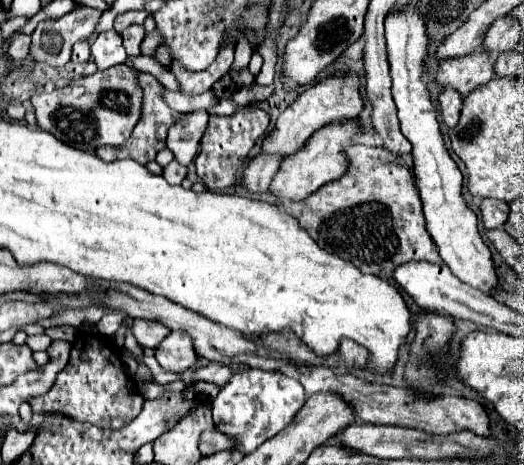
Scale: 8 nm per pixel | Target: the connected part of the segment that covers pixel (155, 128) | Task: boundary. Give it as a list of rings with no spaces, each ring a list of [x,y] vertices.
[[[141,73],[139,75],[139,83],[143,87],[143,113],[141,113],[141,121],[135,125],[133,129],[133,135],[129,137],[129,141],[121,147],[113,147],[113,145],[103,145],[99,147],[95,153],[103,159],[103,161],[117,161],[117,159],[135,159],[139,161],[141,165],[145,165],[147,161],[153,161],[157,151],[161,151],[165,147],[165,137],[167,137],[167,131],[171,125],[175,125],[177,121],[181,121],[181,117],[187,117],[189,113],[179,113],[179,111],[173,111],[167,101],[163,99],[163,85],[149,73]]]

